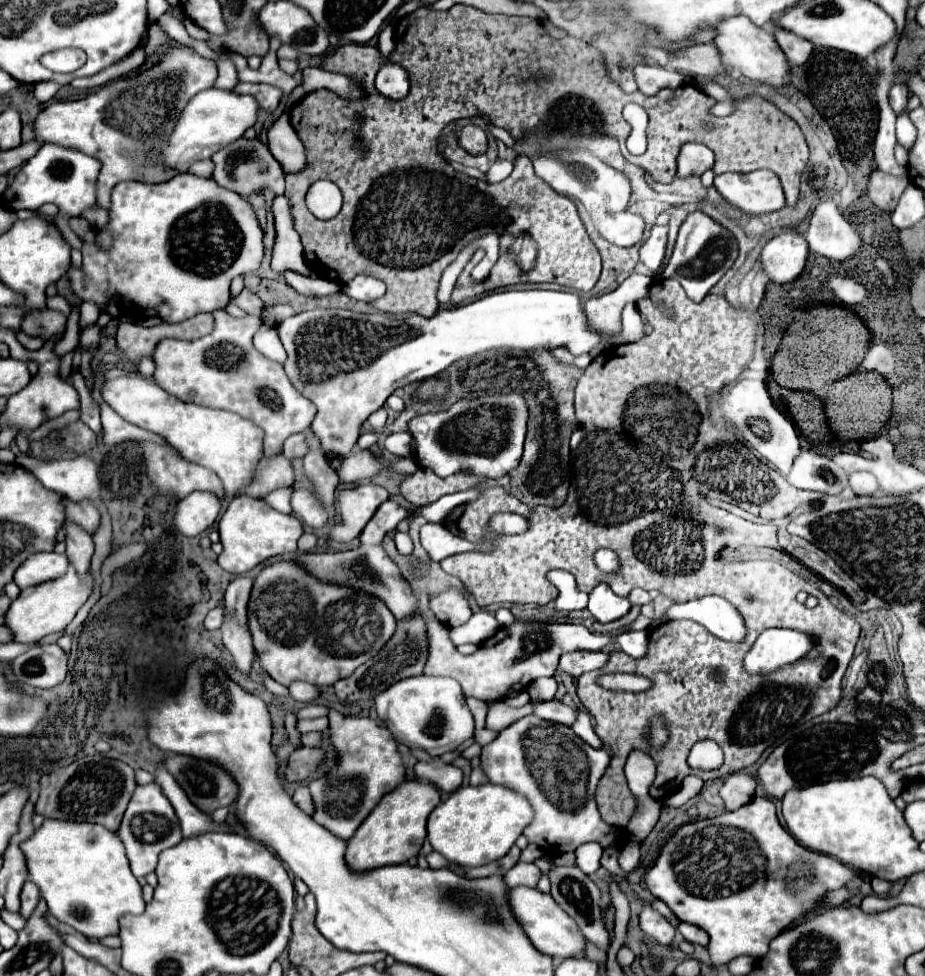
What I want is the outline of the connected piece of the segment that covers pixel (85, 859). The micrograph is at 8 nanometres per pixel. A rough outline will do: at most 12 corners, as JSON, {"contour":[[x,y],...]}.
{"contour":[[45,820],[21,844],[49,912],[119,934],[145,900],[121,838]]}

